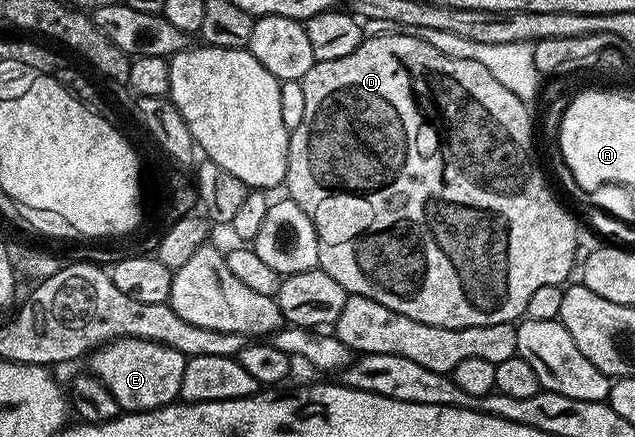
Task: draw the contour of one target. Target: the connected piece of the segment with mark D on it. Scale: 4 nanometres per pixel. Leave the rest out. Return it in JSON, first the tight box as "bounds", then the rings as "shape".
{"bounds":[284,31,578,329],"shape":[[[391,31],[380,33],[377,37],[366,37],[358,44],[352,55],[344,55],[340,59],[328,59],[327,61],[315,61],[309,71],[302,76],[304,87],[304,119],[300,119],[300,127],[296,127],[290,134],[290,150],[288,151],[288,167],[286,168],[286,180],[284,189],[287,189],[289,200],[296,202],[308,215],[308,219],[314,221],[314,230],[318,236],[318,268],[324,270],[340,287],[346,289],[347,294],[355,297],[367,297],[400,315],[408,315],[408,319],[416,319],[420,323],[428,323],[432,327],[448,327],[449,329],[463,329],[464,327],[476,327],[477,325],[491,325],[492,323],[514,323],[525,314],[528,307],[528,299],[539,287],[549,285],[562,285],[571,280],[570,272],[575,272],[574,256],[578,253],[578,225],[574,217],[558,202],[556,194],[550,190],[546,182],[546,173],[538,162],[538,149],[534,146],[534,121],[530,118],[531,106],[521,101],[504,83],[499,83],[492,76],[492,71],[484,67],[484,63],[476,63],[472,59],[456,59],[452,55],[444,55],[436,51],[424,39],[410,31]]]}

